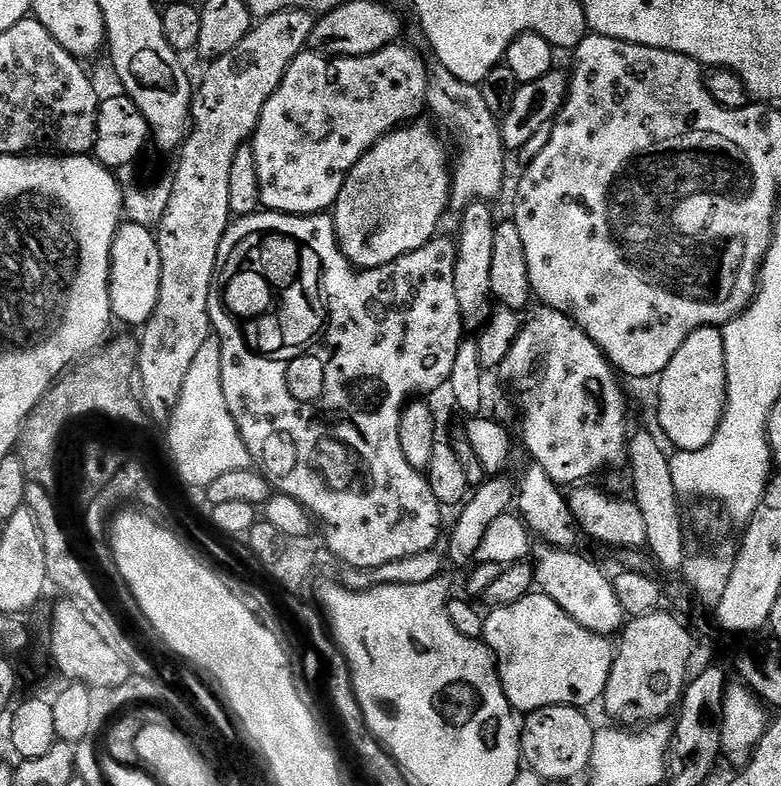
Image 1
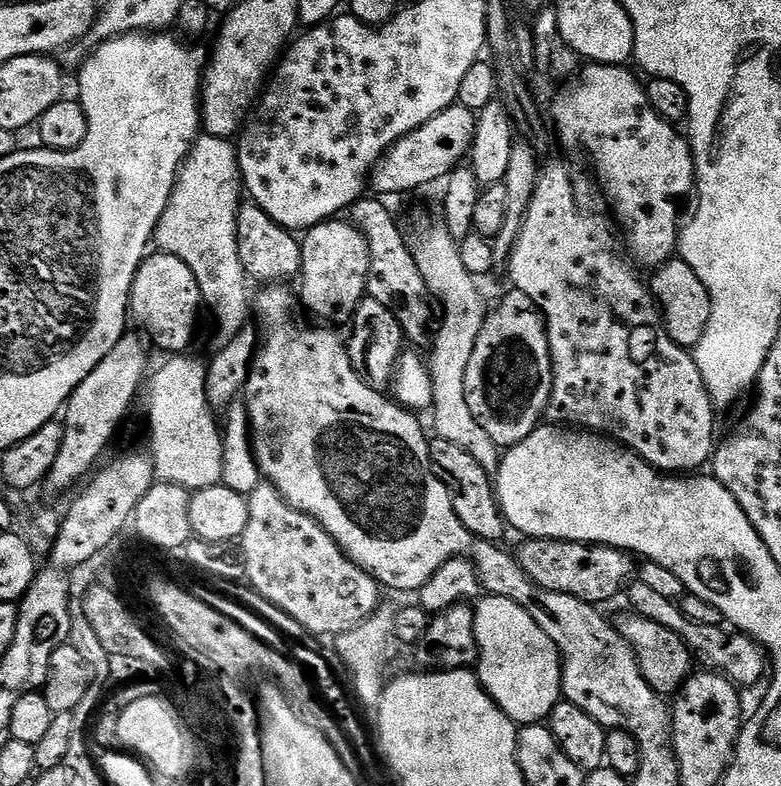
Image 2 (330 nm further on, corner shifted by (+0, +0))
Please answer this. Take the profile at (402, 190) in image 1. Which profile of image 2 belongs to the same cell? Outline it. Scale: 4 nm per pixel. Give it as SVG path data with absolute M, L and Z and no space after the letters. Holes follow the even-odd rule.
M333 218L324 221L322 224L315 224L313 228L307 229L303 233L300 245L300 292L298 288L298 300L304 304L316 316L321 316L321 321L336 322L332 320L351 321L356 313L360 301L365 299L368 287L368 266L370 256L368 254L368 243L355 224L344 218Z

